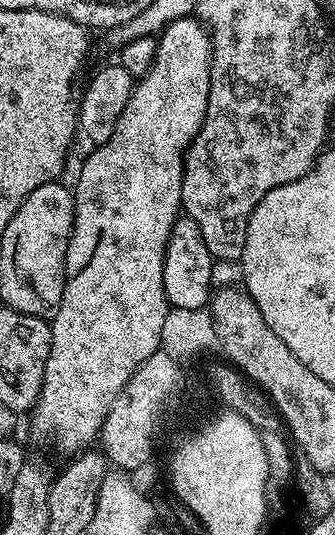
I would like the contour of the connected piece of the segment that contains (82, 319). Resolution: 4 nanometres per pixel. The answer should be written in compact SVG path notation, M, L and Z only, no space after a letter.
M194 16L182 17L163 28L157 37L157 51L151 64L151 70L144 77L135 82L135 89L131 92L129 103L125 103L125 111L121 111L121 119L117 119L117 127L113 127L113 135L104 145L92 148L91 154L83 161L79 169L79 182L73 185L75 195L75 222L67 248L67 266L65 267L65 291L61 295L61 307L50 318L51 350L49 359L45 363L45 375L41 383L39 397L35 401L35 408L30 414L31 429L43 441L52 441L61 452L66 455L78 455L88 447L96 444L97 438L103 432L103 424L121 391L131 384L137 367L145 363L154 353L160 352L161 327L165 327L165 315L168 311L167 296L163 286L163 260L169 243L169 231L173 227L176 217L180 216L183 196L181 183L183 182L183 158L187 156L187 148L197 134L201 123L205 119L205 111L209 103L209 87L211 86L211 35L207 32L202 21Z

